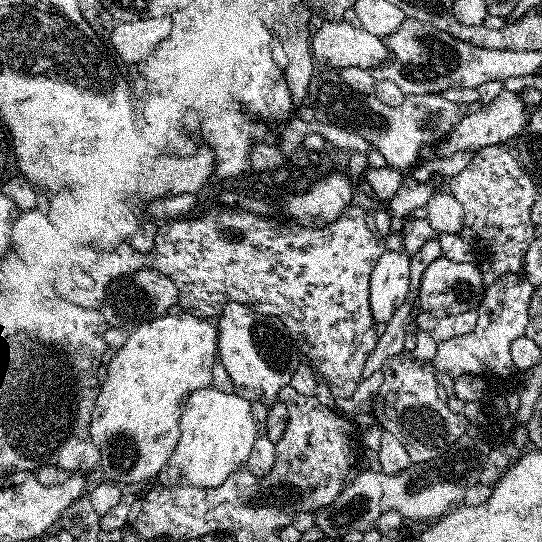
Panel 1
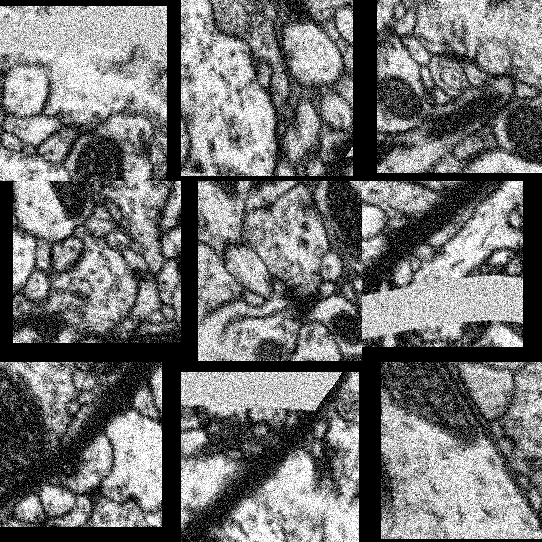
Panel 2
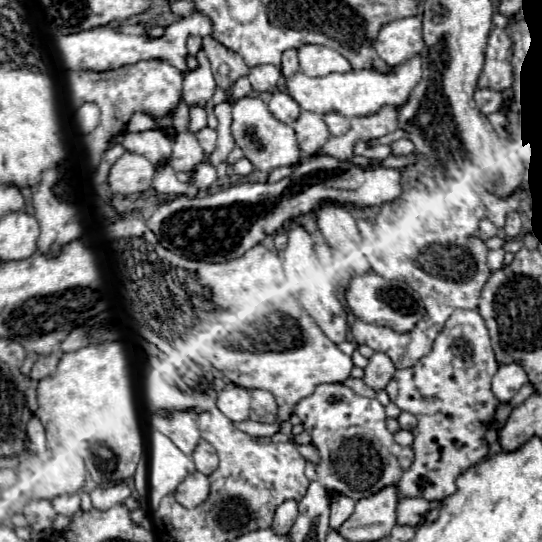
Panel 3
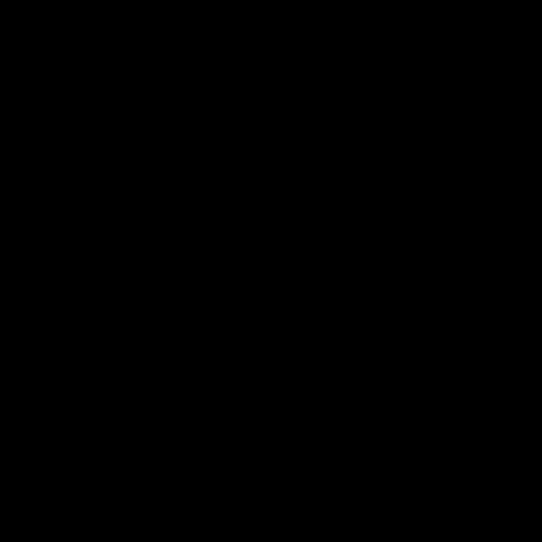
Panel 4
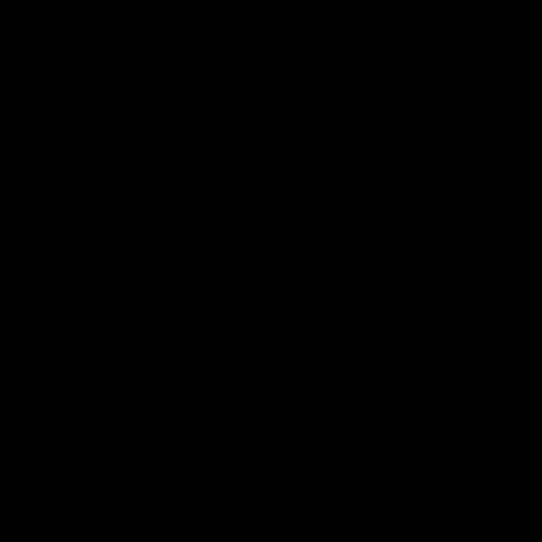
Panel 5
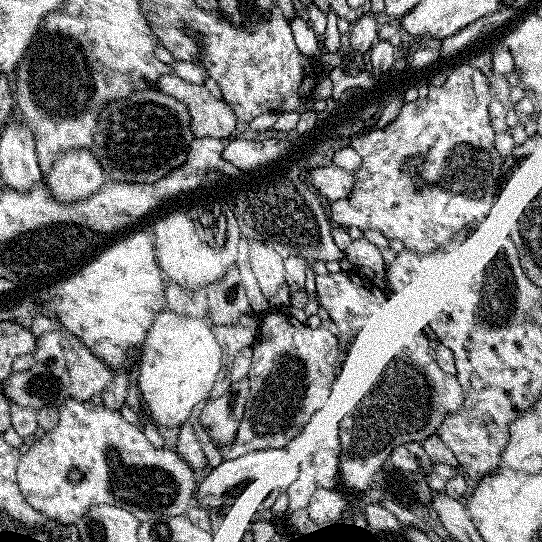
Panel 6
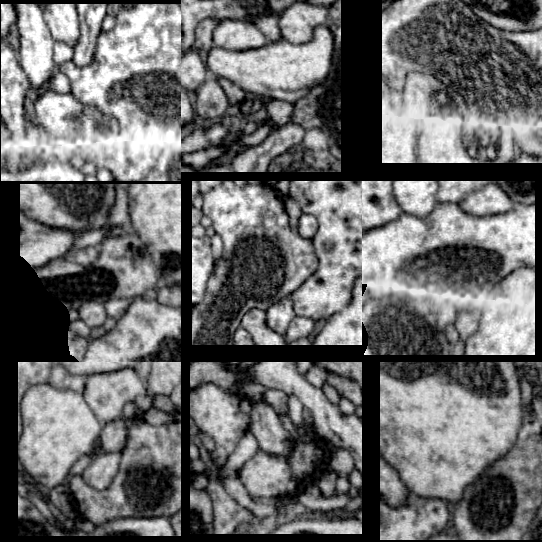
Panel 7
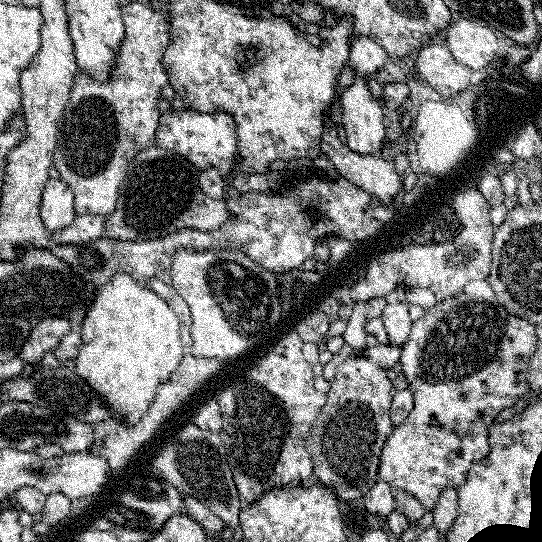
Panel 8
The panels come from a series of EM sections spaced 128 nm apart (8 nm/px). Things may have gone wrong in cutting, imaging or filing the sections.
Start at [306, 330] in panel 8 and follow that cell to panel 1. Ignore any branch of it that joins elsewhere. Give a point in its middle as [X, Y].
[325, 396]

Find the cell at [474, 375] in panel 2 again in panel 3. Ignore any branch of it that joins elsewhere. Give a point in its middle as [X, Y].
[101, 49]

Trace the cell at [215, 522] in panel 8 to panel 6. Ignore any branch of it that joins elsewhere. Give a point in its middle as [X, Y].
[188, 446]

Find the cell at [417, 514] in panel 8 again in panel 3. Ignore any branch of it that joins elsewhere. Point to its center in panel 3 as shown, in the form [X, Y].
[375, 517]

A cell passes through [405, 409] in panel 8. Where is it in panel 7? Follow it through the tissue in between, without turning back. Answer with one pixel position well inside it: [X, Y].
[308, 225]

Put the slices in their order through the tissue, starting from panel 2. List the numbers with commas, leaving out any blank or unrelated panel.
2, 1, 3, 7, 6, 8

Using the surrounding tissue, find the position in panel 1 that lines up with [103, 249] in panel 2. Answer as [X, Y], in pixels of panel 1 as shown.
[313, 412]

